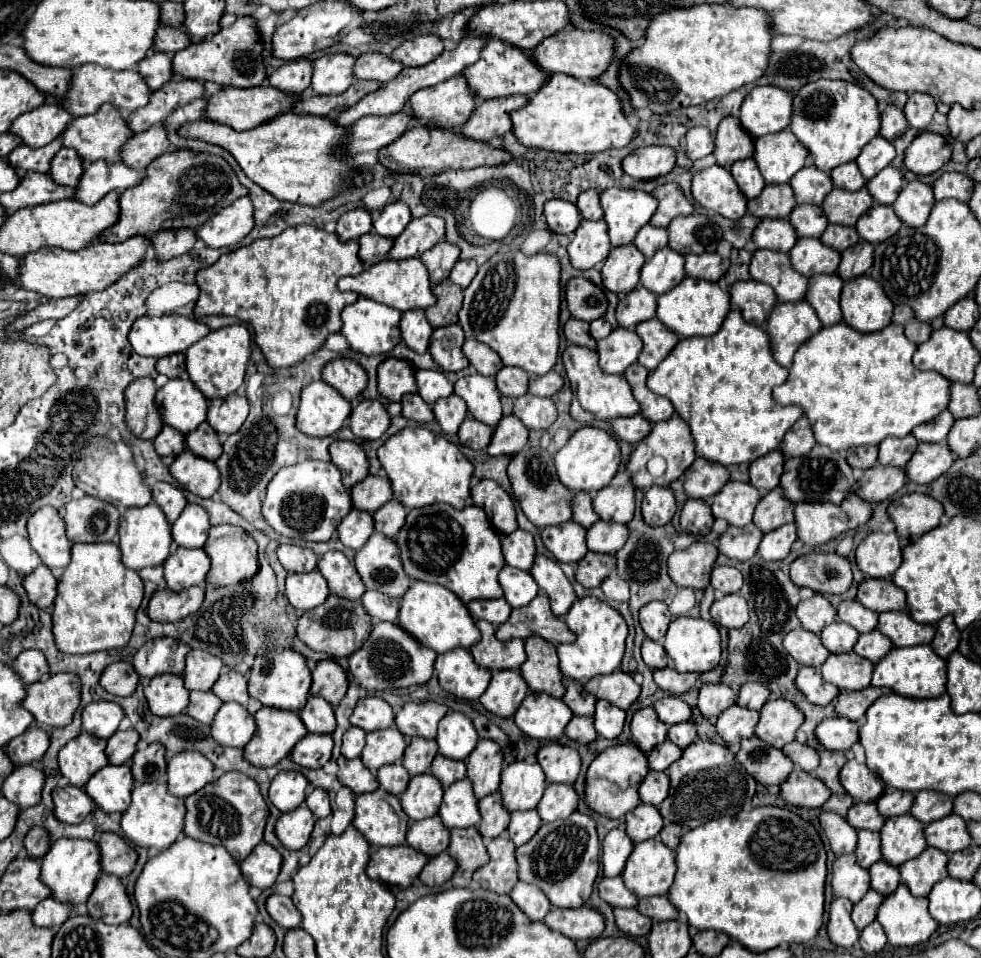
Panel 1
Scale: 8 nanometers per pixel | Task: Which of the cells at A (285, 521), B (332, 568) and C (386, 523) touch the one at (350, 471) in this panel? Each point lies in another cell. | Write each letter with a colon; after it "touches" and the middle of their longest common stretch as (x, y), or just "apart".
A: touches (340, 474)
B: apart
C: apart

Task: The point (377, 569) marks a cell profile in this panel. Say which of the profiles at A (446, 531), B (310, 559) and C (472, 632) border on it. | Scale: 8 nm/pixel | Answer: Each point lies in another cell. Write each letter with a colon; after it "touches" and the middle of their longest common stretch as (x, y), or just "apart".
A: touches (402, 559)
B: apart
C: touches (406, 591)

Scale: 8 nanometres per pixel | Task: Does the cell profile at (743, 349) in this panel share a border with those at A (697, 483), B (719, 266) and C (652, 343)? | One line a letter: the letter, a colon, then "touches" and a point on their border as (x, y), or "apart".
A: touches (713, 461)
B: apart
C: touches (666, 355)

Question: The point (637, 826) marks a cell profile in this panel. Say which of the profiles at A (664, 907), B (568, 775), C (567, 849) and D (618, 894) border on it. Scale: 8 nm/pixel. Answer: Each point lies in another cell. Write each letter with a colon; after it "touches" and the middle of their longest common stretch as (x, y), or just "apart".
A: apart
B: apart
C: apart
D: apart

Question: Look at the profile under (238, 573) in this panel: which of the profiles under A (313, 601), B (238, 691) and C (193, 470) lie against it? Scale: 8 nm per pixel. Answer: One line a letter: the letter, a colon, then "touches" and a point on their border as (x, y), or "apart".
A: apart
B: apart
C: apart

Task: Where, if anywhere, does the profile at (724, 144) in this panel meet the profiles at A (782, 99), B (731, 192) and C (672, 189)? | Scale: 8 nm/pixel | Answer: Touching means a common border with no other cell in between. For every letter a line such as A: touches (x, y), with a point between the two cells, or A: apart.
A: touches (745, 128)
B: touches (722, 166)
C: apart

